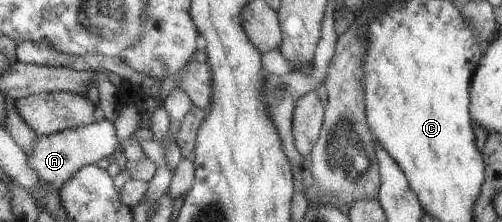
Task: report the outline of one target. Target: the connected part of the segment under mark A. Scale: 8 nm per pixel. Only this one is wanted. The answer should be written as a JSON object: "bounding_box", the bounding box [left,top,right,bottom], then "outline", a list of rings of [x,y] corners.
{"bounding_box":[26,117,145,191],"outline":[[[101,117],[94,123],[74,126],[56,133],[36,137],[32,153],[26,155],[26,163],[46,185],[50,185],[52,189],[59,191],[60,187],[80,167],[92,164],[102,157],[108,157],[116,149],[120,149],[124,159],[132,161],[132,163],[138,163],[138,161],[142,161],[142,157],[145,157],[144,152],[140,149],[140,143],[138,143],[135,137],[130,136],[128,139],[124,139],[124,141],[118,141],[118,137],[115,136],[113,123]]]}

